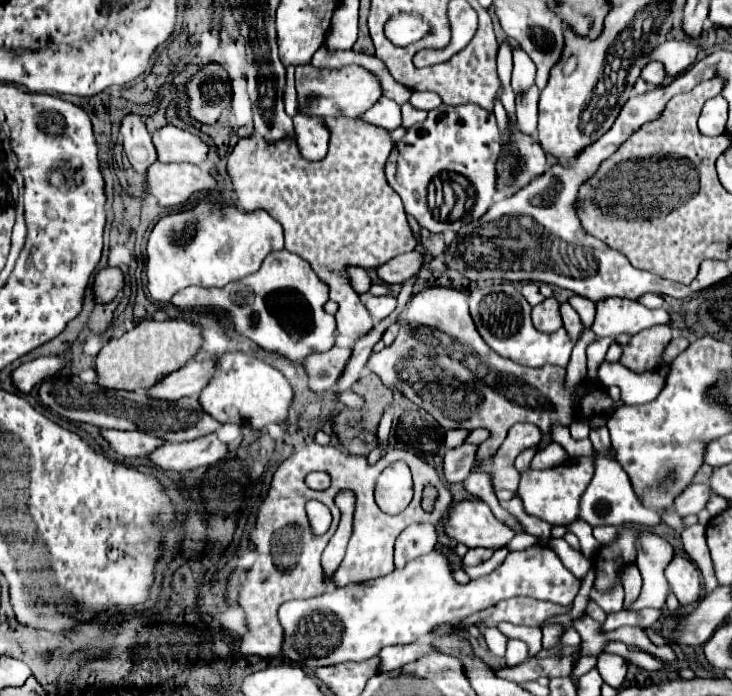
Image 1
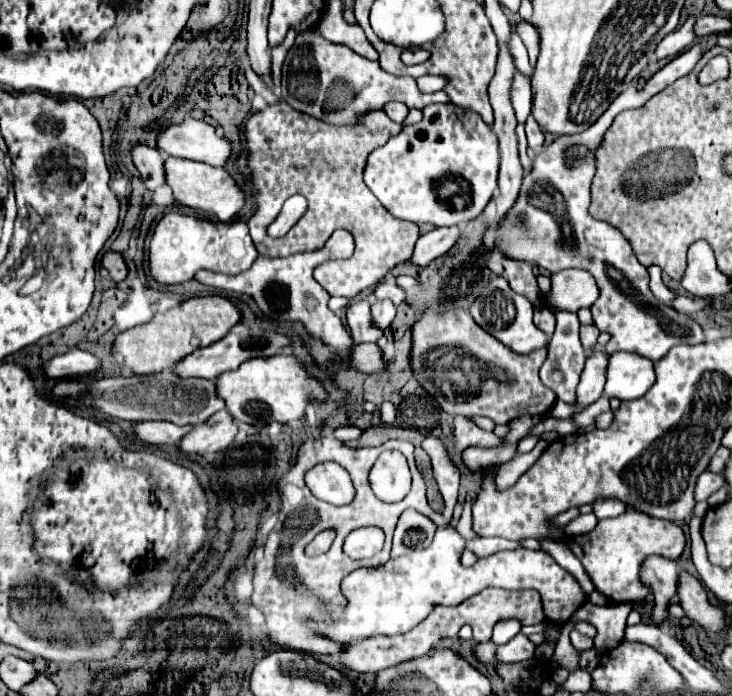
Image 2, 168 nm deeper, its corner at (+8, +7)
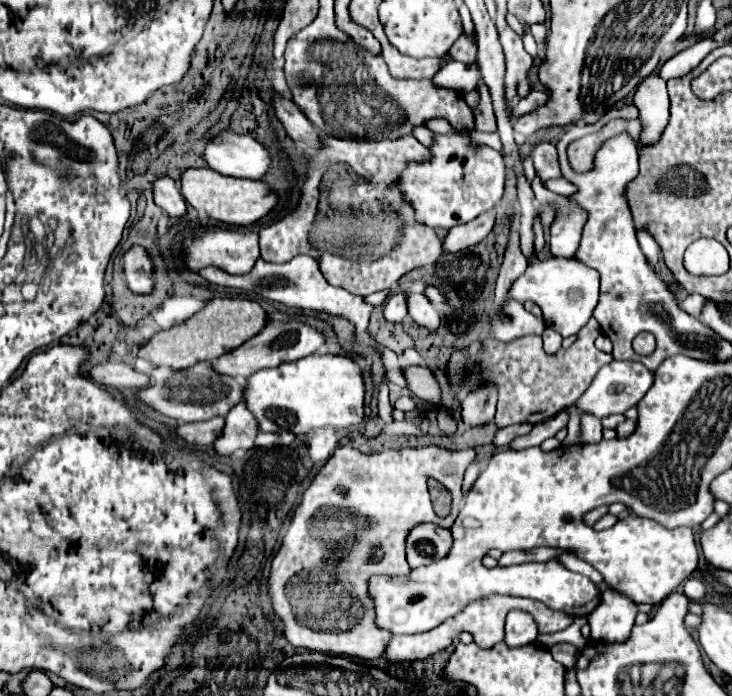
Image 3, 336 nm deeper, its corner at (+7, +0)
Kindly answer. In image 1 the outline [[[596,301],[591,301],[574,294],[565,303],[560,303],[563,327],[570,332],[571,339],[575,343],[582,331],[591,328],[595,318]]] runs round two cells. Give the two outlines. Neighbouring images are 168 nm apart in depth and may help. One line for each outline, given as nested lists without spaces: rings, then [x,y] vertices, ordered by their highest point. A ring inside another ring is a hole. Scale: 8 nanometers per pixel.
[[[573,293],[569,297],[568,303],[575,309],[577,315],[579,315],[583,327],[585,329],[591,328],[595,318],[596,301],[588,300],[585,296]]]
[[[568,301],[565,303],[560,303],[560,312],[563,327],[570,332],[571,339],[573,339],[573,343],[575,343],[584,330],[579,315],[577,315],[575,309],[569,305]]]

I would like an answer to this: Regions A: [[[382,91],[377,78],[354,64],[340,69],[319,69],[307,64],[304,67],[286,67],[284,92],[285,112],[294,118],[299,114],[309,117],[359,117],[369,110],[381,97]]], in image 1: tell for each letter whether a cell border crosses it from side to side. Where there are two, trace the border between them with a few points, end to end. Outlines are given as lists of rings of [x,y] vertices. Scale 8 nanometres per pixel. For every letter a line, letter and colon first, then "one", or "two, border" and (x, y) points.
A: two, border (296, 67), (293, 71), (295, 92), (299, 109), (303, 113)

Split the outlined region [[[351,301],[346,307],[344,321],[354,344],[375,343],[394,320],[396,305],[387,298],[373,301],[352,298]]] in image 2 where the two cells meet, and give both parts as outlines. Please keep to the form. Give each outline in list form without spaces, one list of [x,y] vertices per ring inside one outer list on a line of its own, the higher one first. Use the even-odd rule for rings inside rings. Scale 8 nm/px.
[[[352,298],[346,307],[345,324],[353,338],[354,344],[375,343],[383,337],[383,330],[374,325],[371,314],[371,299]]]
[[[387,298],[383,300],[373,299],[370,309],[374,325],[381,330],[388,330],[396,315],[396,305]]]

